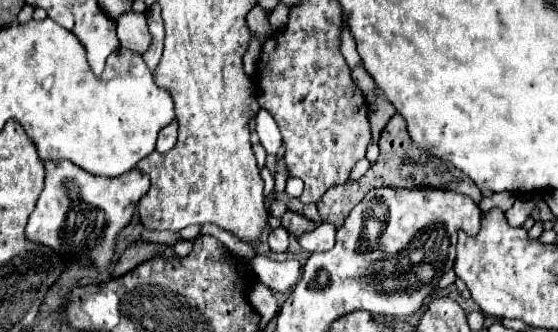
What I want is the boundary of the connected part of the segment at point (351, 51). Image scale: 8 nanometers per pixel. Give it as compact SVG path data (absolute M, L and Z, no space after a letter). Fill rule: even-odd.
M342 27L342 47L340 49L342 49L342 55L344 55L350 69L360 65L360 55L358 55L354 39L352 39L352 35L350 35L350 31L346 27Z

